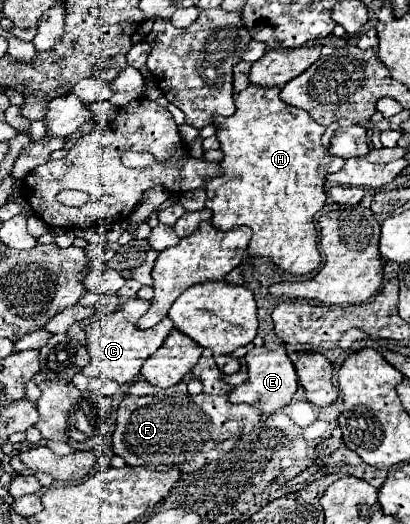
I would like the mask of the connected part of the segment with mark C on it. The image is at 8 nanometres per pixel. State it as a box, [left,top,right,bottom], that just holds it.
[83,298,173,384]

